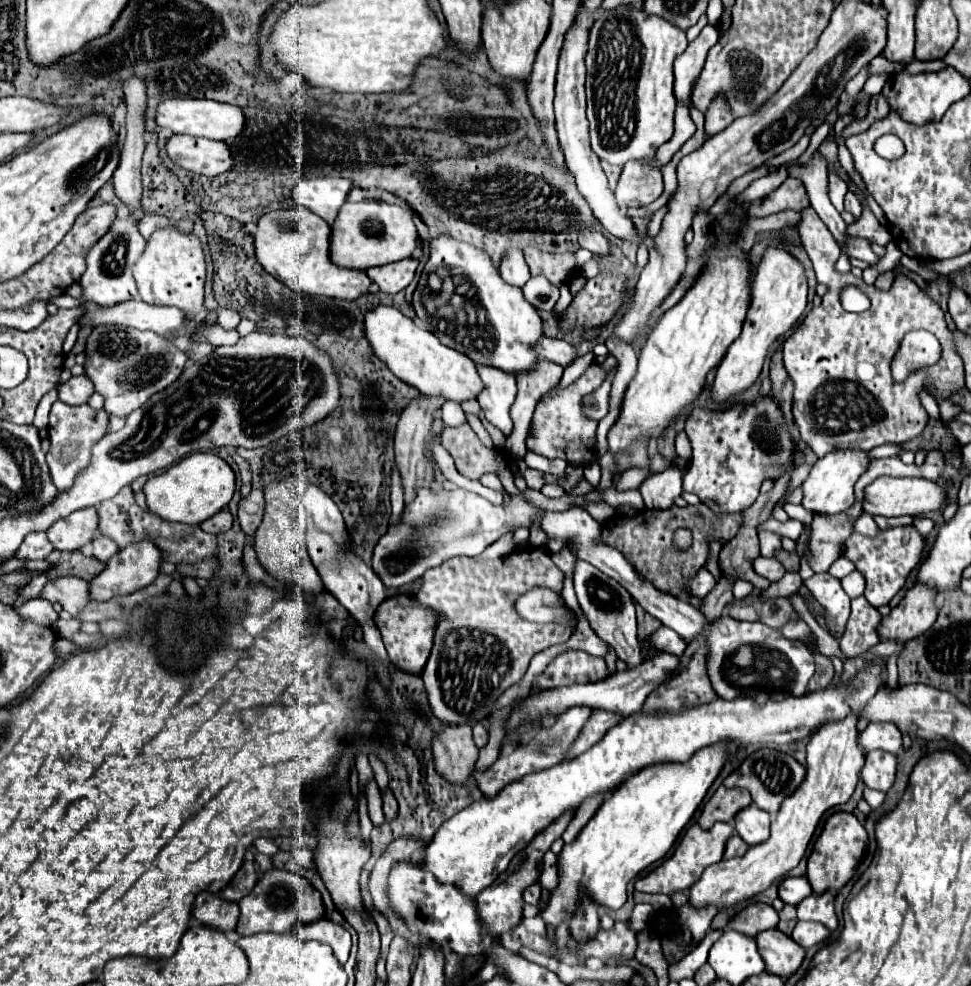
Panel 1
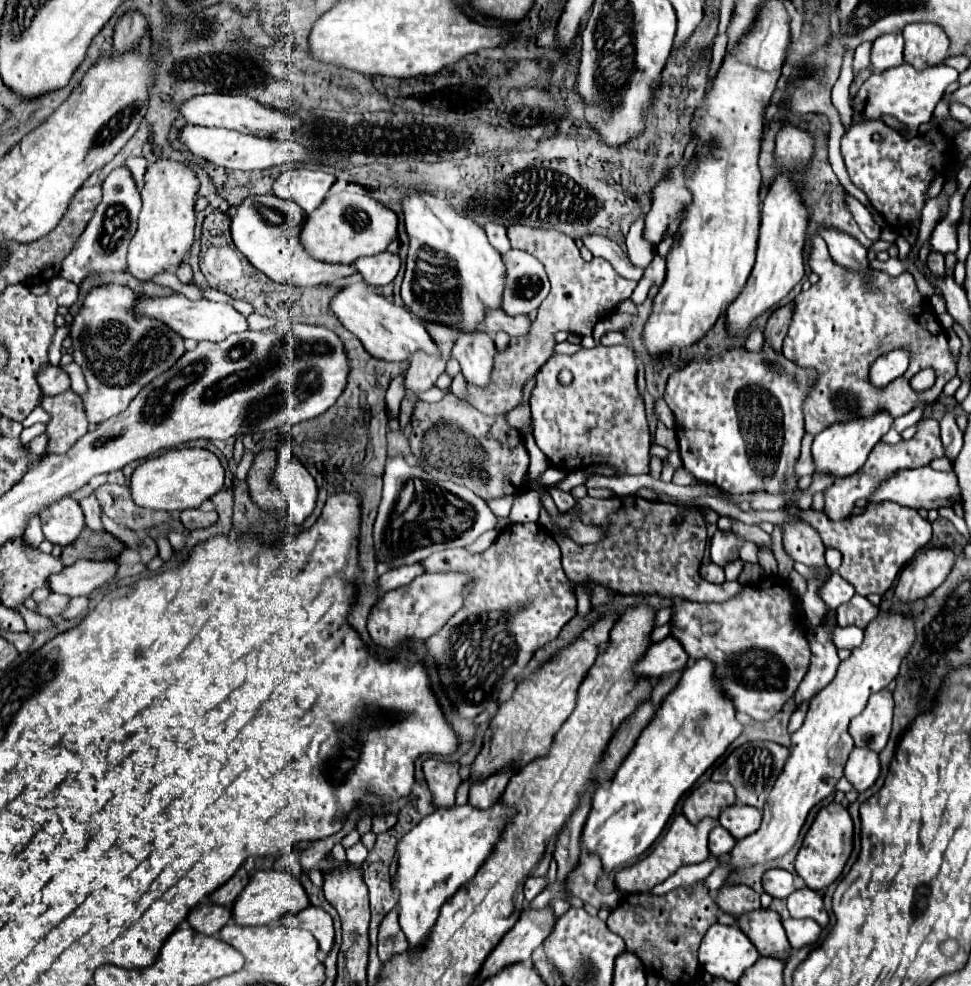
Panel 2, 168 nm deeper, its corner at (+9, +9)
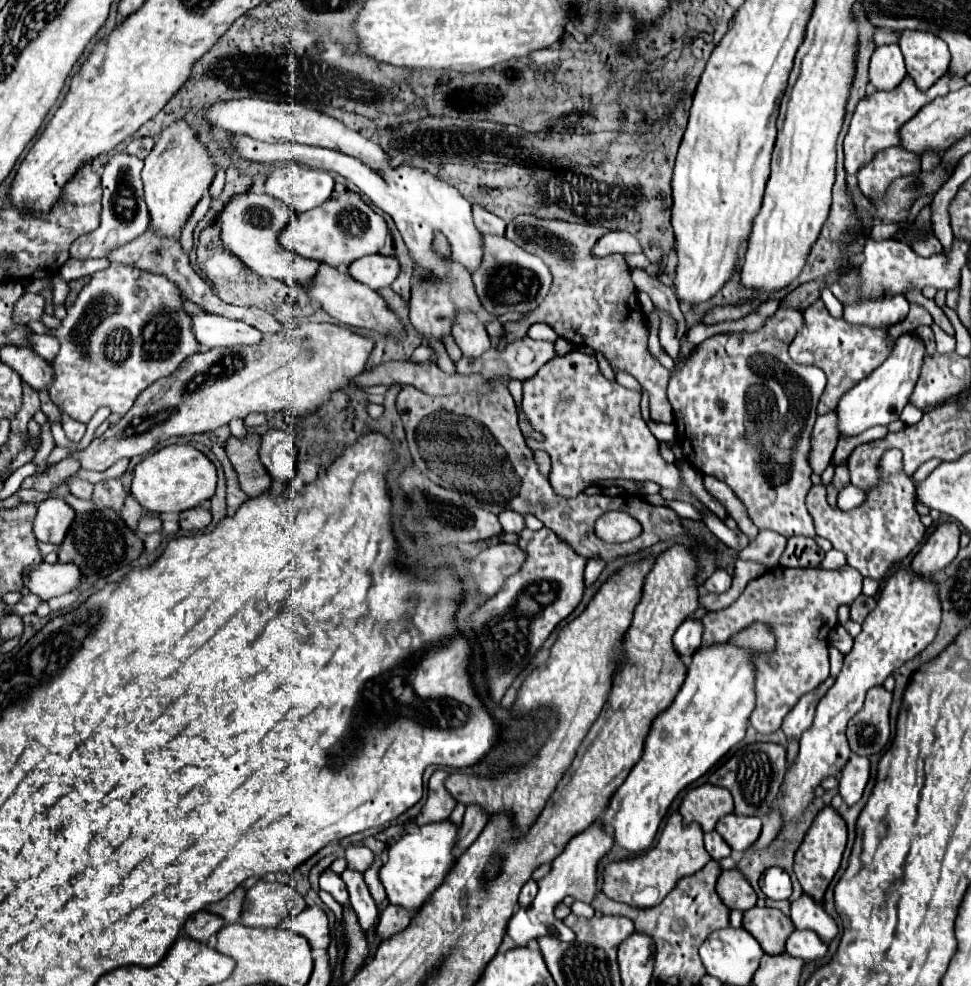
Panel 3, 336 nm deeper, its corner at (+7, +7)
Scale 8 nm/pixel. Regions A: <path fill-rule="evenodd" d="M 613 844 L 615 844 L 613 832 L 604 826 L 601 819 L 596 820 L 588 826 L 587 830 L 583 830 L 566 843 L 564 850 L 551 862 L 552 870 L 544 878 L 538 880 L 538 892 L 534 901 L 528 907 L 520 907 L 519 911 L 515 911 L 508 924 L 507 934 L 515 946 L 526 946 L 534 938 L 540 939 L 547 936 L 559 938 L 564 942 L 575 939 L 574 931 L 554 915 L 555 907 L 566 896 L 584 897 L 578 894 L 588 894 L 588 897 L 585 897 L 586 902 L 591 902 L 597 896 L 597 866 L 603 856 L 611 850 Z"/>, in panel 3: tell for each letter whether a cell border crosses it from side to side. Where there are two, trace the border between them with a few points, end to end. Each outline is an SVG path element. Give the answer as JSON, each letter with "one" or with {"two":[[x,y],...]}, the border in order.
{"A":"one"}

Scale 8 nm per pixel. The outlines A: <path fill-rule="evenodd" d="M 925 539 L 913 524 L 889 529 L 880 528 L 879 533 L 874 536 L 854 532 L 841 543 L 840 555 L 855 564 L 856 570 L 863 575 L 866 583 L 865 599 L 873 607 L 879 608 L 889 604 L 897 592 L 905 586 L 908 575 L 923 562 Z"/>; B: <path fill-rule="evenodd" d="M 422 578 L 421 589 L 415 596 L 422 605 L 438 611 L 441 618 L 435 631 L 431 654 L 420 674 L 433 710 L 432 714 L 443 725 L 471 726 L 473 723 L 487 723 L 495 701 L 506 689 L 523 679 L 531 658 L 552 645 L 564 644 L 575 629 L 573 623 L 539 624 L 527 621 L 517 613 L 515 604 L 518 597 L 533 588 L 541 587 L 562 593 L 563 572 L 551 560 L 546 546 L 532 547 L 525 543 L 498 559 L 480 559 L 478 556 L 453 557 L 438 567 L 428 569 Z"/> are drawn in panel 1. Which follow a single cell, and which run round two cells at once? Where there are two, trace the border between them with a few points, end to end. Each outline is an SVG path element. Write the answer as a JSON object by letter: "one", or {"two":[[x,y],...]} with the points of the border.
{"A":"one","B":"one"}

